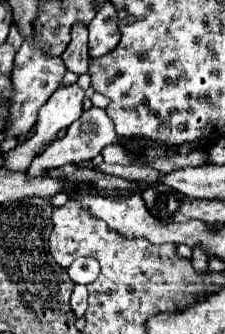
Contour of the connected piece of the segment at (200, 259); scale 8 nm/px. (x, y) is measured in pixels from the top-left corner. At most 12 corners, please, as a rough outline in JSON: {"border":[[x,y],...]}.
{"border":[[194,248],[192,266],[198,274],[208,272],[208,256]]}

